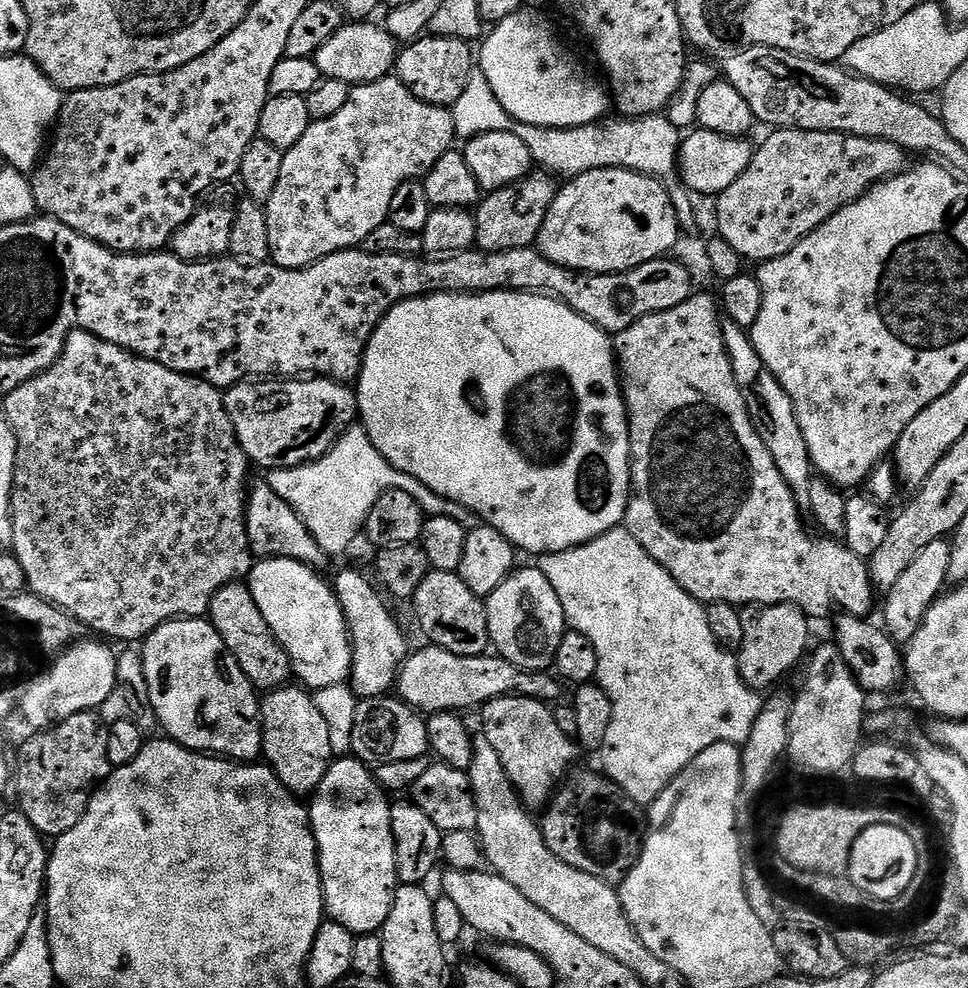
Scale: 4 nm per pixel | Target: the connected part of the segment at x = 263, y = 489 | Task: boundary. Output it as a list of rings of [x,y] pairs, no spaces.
[[[260,478],[257,484],[255,481],[251,485],[248,505],[244,509],[246,510],[246,534],[252,544],[253,557],[281,556],[297,560],[317,570],[324,570],[324,567],[330,563],[328,553],[322,550],[322,546],[318,546],[314,534],[310,534],[306,522],[302,522],[302,518],[298,518],[294,506],[290,506],[282,498],[278,498],[278,494],[274,494],[267,479]]]

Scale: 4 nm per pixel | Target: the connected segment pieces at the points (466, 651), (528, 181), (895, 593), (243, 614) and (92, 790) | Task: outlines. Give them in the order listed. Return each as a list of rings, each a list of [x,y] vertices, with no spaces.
[[[430,570],[426,578],[422,578],[422,586],[418,586],[410,604],[416,607],[416,620],[435,647],[463,656],[483,656],[489,651],[485,601],[462,582],[459,572]]]
[[[536,170],[518,182],[487,193],[474,208],[476,247],[482,252],[505,252],[533,247],[542,230],[542,222],[546,222],[546,214],[556,197],[558,184],[555,182],[557,183],[548,172]]]
[[[947,539],[930,542],[930,546],[925,546],[918,553],[918,558],[910,562],[910,567],[902,573],[902,578],[898,578],[898,582],[894,582],[894,586],[887,589],[885,596],[888,597],[884,600],[882,624],[893,640],[907,642],[910,638],[914,638],[918,626],[922,626],[922,618],[926,618],[930,606],[945,591],[949,583],[951,550],[952,545]]]
[[[247,583],[227,584],[222,586],[222,590],[218,590],[218,594],[214,594],[210,623],[214,626],[214,630],[218,630],[222,642],[230,650],[230,654],[238,662],[238,666],[246,674],[253,688],[257,690],[283,688],[293,679],[292,659],[270,630],[266,618],[262,618],[262,610],[258,610],[254,594],[250,594]]]
[[[99,711],[79,712],[66,718],[61,724],[37,731],[24,744],[20,752],[20,804],[19,811],[37,828],[45,838],[55,838],[74,830],[82,822],[88,804],[96,795],[97,788],[108,779],[113,771],[111,762],[106,758],[106,738],[108,725],[100,717]]]

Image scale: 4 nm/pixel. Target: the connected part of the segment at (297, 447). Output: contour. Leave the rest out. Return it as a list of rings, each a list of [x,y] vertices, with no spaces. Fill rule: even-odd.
[[[268,378],[263,382],[245,382],[236,384],[233,388],[224,392],[224,405],[230,414],[230,422],[234,422],[234,434],[238,438],[238,442],[242,446],[242,450],[247,454],[249,461],[253,465],[261,464],[264,470],[273,468],[293,468],[294,466],[302,466],[309,464],[312,460],[320,460],[324,455],[336,445],[336,440],[347,428],[353,427],[358,420],[358,409],[356,406],[355,391],[347,383],[338,380],[325,380],[323,378],[303,378],[304,380],[296,380],[297,378]]]

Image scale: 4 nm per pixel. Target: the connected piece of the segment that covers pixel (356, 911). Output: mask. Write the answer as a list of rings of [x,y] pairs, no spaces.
[[[336,758],[310,800],[327,915],[357,934],[376,934],[383,929],[398,887],[390,826],[392,804],[387,799],[369,765],[355,758]]]

